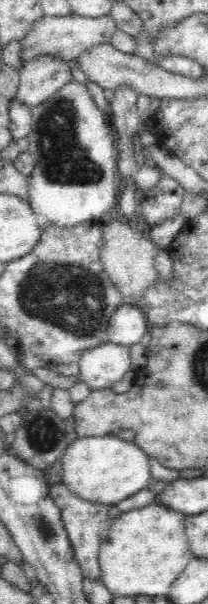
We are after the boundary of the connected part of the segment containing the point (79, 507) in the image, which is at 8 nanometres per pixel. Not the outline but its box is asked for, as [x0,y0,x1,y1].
[49,481,112,581]

